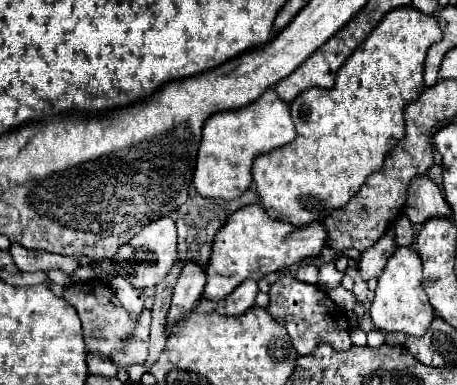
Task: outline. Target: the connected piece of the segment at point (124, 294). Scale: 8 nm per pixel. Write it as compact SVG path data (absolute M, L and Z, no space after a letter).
M115 276L111 280L111 288L115 290L115 296L119 298L119 302L123 304L123 308L127 310L127 314L137 320L139 314L143 312L145 292L141 288L135 288L135 286L127 284L127 280L123 280L121 276Z

